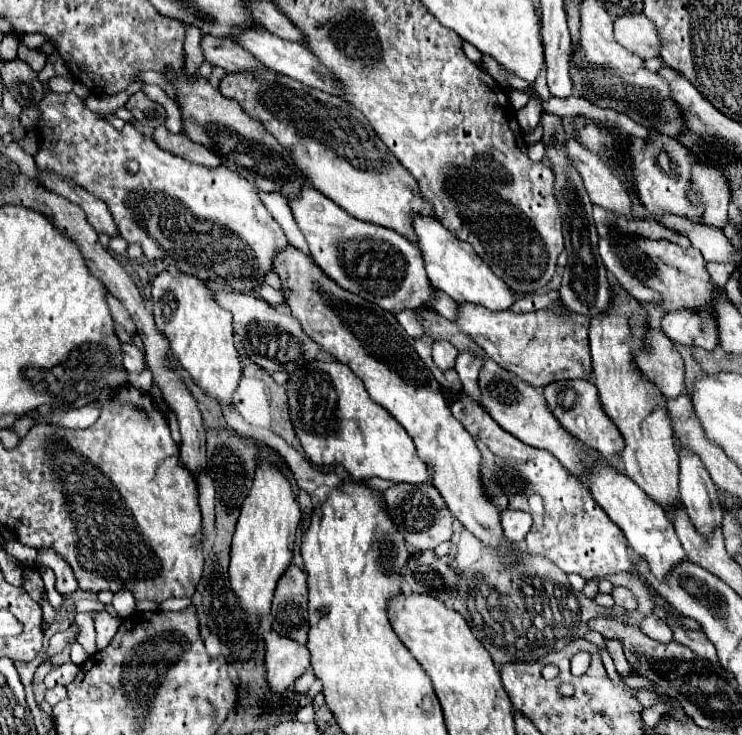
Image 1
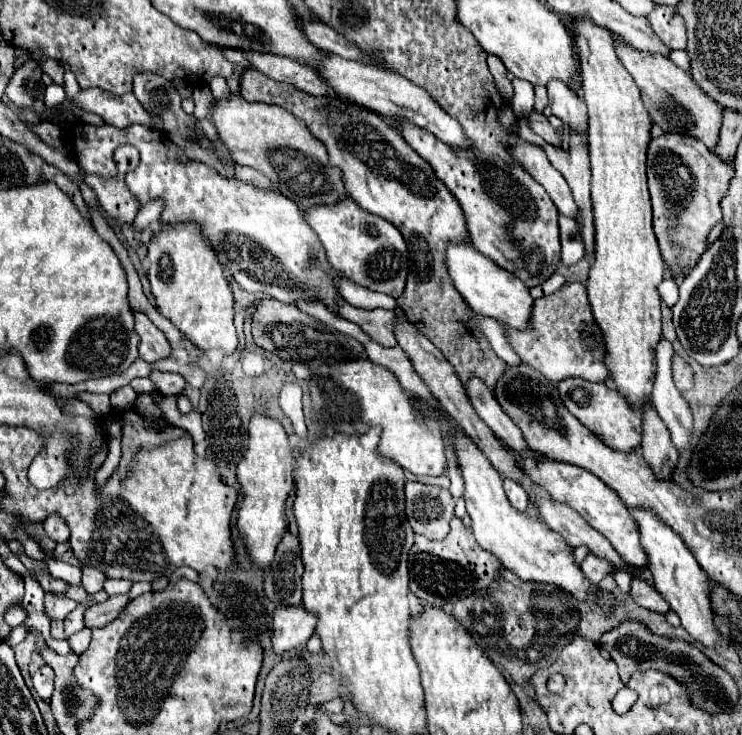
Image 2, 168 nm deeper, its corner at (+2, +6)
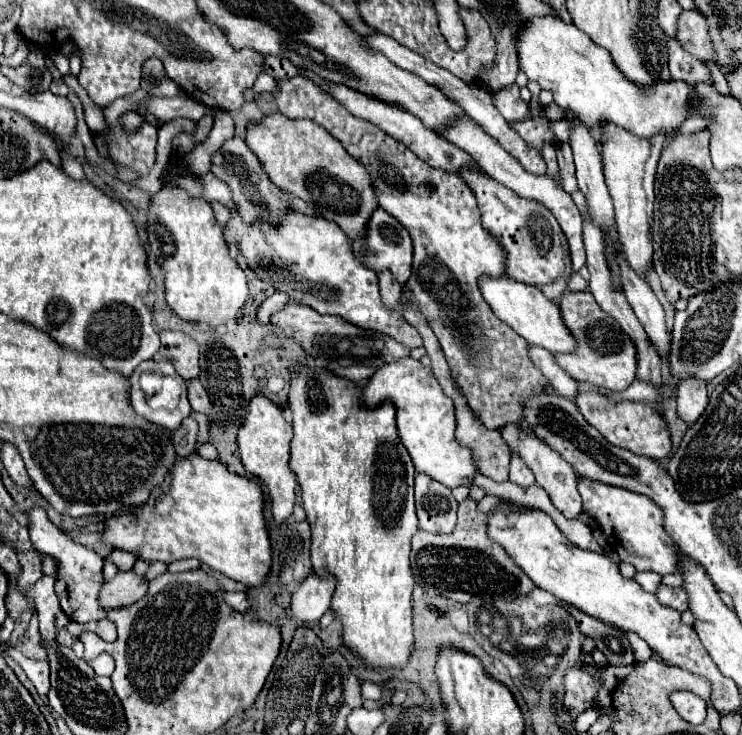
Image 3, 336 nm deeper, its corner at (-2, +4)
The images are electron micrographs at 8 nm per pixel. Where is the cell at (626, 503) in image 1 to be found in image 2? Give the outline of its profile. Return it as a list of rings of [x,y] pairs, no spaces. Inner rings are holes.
[[[644,507],[630,509],[632,519],[638,525],[640,531],[640,543],[648,557],[648,569],[654,575],[654,587],[664,595],[664,599],[670,603],[670,607],[676,611],[676,615],[682,621],[682,627],[702,645],[714,647],[718,639],[722,639],[712,625],[712,609],[708,599],[708,579],[702,567],[696,563],[696,557],[686,547],[684,539],[672,531],[654,511],[648,511]]]

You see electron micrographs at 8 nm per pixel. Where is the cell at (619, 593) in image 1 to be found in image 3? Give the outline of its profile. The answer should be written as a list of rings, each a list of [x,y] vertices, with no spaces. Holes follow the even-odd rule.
[[[660,585],[656,595],[660,597],[660,603],[664,603],[664,605],[668,605],[672,609],[680,609],[680,611],[688,609],[688,593],[682,587],[674,589],[674,587]]]

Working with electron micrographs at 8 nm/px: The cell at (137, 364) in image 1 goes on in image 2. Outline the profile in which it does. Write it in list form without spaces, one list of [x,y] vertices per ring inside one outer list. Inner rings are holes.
[[[150,373],[150,379],[152,383],[156,385],[156,389],[160,389],[160,393],[164,395],[180,395],[184,391],[184,377],[178,375],[178,373]]]

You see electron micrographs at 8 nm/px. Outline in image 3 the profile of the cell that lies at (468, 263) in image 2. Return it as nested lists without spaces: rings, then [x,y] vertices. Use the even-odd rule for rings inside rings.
[[[482,277],[480,291],[482,291],[484,299],[488,299],[488,305],[492,307],[492,311],[500,319],[504,319],[504,323],[508,323],[518,335],[522,335],[530,345],[544,347],[550,353],[572,353],[576,349],[574,335],[570,333],[570,329],[566,327],[566,323],[562,319],[560,305],[556,301],[550,301],[548,297],[544,297],[544,293],[540,289],[512,281],[510,277],[500,277],[500,279]]]

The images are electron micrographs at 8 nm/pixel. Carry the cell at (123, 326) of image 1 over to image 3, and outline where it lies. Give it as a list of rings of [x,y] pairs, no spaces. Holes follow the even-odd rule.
[[[160,331],[160,349],[154,357],[154,361],[170,361],[178,375],[186,381],[198,379],[200,375],[200,351],[198,341],[186,335],[184,331]]]

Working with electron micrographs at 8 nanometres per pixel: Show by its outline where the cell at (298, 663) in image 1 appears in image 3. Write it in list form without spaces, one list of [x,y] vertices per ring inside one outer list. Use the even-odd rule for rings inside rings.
[[[312,573],[298,585],[298,589],[292,595],[292,605],[288,613],[302,625],[312,625],[318,621],[324,611],[330,607],[330,599],[336,587],[336,579],[332,575],[318,577]]]

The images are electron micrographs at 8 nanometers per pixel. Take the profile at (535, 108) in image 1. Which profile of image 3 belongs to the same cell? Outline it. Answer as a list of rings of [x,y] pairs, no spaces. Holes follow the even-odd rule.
[[[558,17],[530,21],[522,29],[516,47],[520,53],[520,69],[528,79],[538,81],[542,89],[550,89],[554,93],[554,103],[576,113],[588,127],[612,123],[636,137],[650,139],[658,133],[668,137],[690,117],[690,83],[670,79],[652,87],[640,87],[624,77],[604,47],[598,47],[576,25],[564,23]]]

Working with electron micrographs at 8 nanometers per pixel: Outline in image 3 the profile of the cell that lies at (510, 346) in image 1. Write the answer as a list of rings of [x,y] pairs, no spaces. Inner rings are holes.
[[[566,291],[560,299],[562,307],[562,317],[572,329],[572,335],[576,337],[576,353],[558,353],[554,355],[560,367],[564,367],[574,379],[582,383],[590,383],[600,389],[610,389],[610,391],[624,391],[634,379],[636,379],[636,345],[634,341],[620,329],[618,321],[604,313],[600,305],[596,305],[594,297],[590,291],[582,293],[572,293]]]

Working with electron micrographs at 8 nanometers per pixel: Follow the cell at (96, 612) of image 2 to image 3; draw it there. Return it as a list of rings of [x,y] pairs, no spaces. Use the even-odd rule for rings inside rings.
[[[134,569],[118,571],[114,579],[110,579],[100,591],[100,603],[104,603],[106,607],[130,605],[136,599],[140,599],[146,593],[146,589],[148,589],[148,581],[136,575]]]

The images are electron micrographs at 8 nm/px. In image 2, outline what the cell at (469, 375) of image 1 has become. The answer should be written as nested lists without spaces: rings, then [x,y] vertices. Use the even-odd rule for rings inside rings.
[[[472,375],[466,381],[466,393],[468,399],[472,403],[472,407],[476,409],[478,417],[510,447],[516,451],[526,453],[530,447],[526,445],[526,441],[522,439],[520,429],[512,423],[512,419],[502,411],[502,407],[498,405],[494,393],[484,385],[484,381],[476,375]]]

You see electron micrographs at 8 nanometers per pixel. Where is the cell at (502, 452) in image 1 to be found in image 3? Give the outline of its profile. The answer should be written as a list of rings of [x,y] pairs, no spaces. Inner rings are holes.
[[[578,479],[578,489],[582,495],[584,513],[592,515],[600,523],[608,545],[614,549],[624,547],[628,551],[628,559],[622,561],[632,563],[638,571],[656,571],[660,575],[680,571],[682,551],[664,529],[664,511],[654,505],[652,499],[640,493],[632,493],[628,489],[618,489],[614,485],[604,485],[590,479]]]

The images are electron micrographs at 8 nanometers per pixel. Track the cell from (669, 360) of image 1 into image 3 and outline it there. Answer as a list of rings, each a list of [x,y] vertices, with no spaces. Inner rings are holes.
[[[682,381],[680,389],[676,393],[678,403],[678,415],[680,419],[690,427],[698,421],[698,417],[704,413],[708,405],[708,389],[704,381]]]

